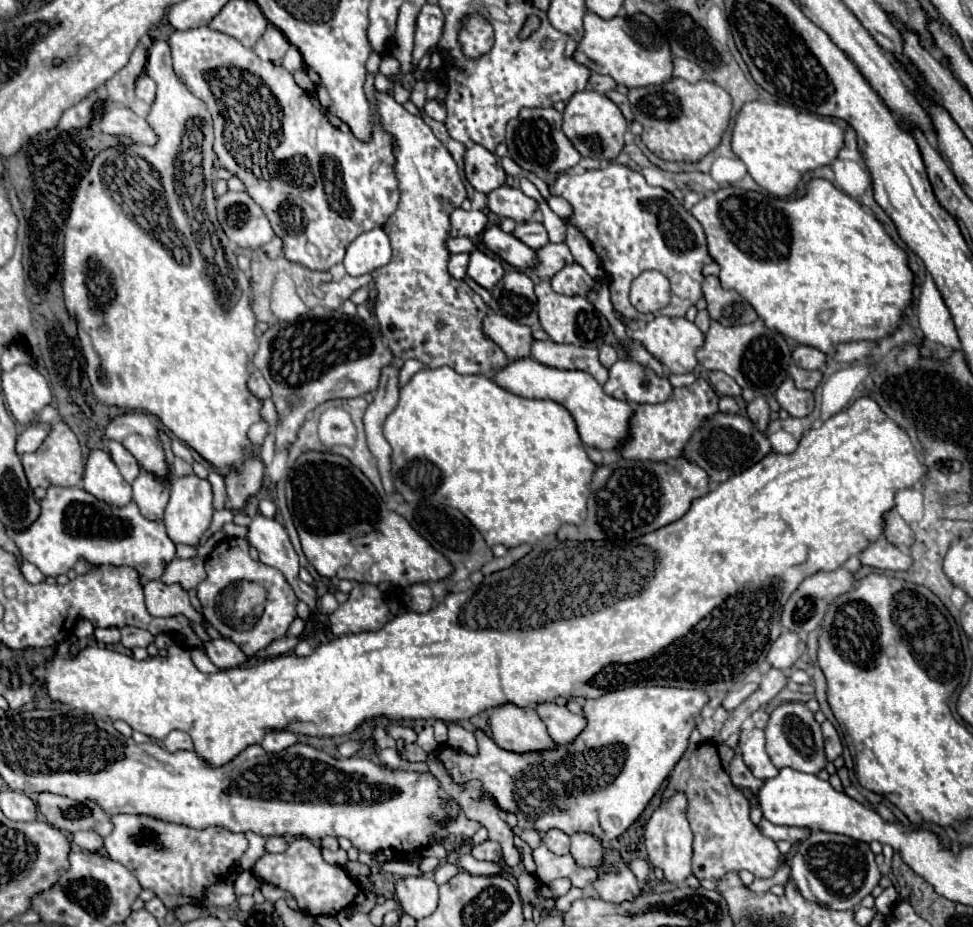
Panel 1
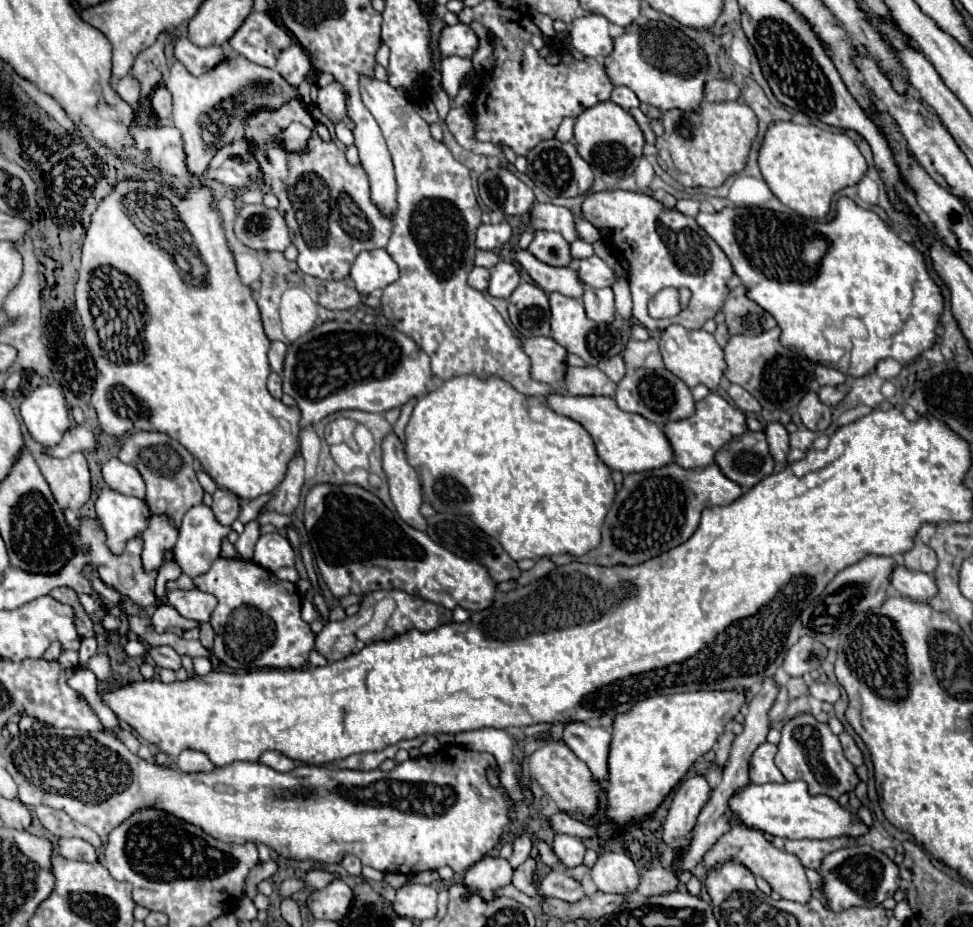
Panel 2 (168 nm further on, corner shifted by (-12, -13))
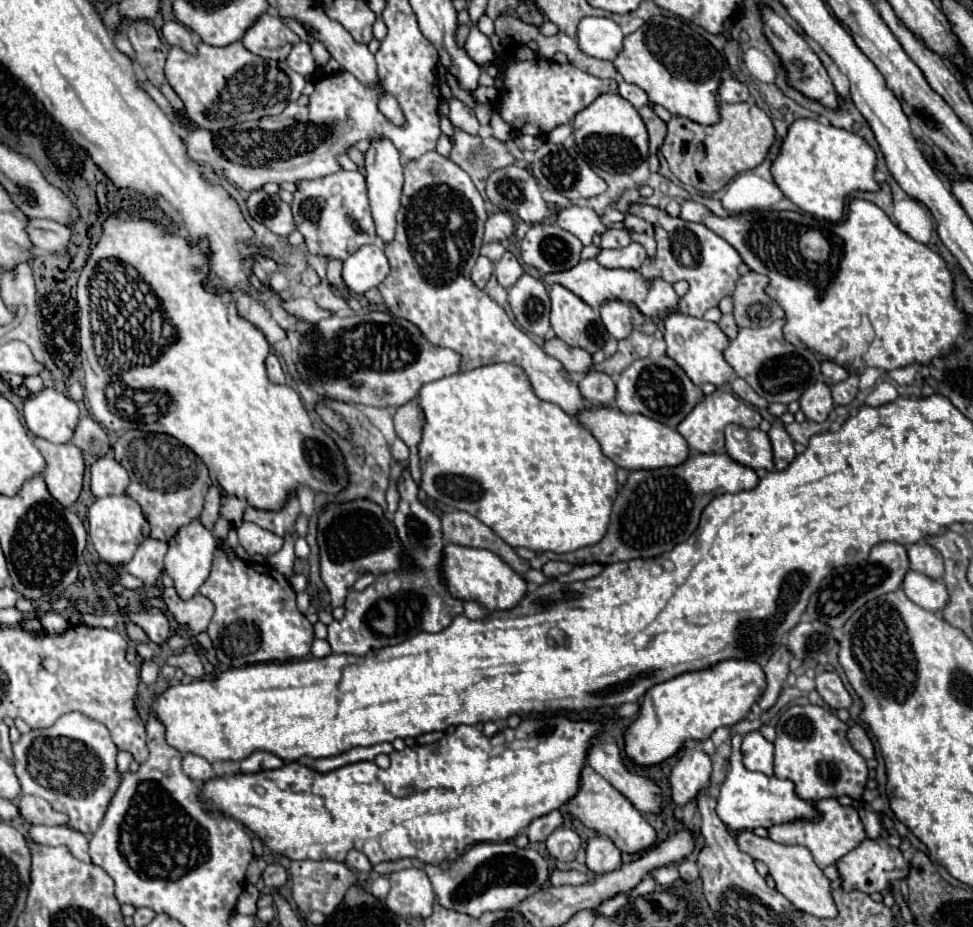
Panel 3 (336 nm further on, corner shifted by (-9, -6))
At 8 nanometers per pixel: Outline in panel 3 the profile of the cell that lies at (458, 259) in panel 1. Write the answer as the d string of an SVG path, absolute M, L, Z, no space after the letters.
M479 256L477 264L475 264L473 272L471 272L471 280L475 282L475 286L477 286L477 288L485 288L487 280L489 280L489 278L491 278L491 274L493 274L493 268L495 268L495 264L493 264L489 258Z

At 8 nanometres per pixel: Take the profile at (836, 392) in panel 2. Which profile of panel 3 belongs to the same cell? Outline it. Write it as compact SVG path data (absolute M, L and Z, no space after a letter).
M851 374L847 380L835 384L831 388L831 392L833 392L835 404L841 404L841 406L849 404L857 396L857 392L859 392L859 376L857 374Z

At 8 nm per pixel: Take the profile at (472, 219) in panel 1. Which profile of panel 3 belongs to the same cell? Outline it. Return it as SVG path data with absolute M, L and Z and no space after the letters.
M495 212L489 216L485 224L483 242L499 242L507 240L513 234L513 218L507 212Z

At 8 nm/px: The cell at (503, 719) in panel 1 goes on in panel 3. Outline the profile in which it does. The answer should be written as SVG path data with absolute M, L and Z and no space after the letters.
M591 766L583 768L581 774L581 788L573 800L567 802L567 812L579 818L587 828L597 830L599 834L613 840L613 844L625 854L637 854L649 850L657 842L657 832L651 824L641 816L641 812L617 790L613 788L601 774L597 774Z

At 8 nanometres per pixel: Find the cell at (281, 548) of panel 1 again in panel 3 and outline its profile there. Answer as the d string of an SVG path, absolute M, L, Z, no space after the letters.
M243 522L237 528L237 532L239 532L239 544L245 548L245 552L249 556L253 556L253 554L269 556L269 554L275 554L277 550L281 550L281 546L283 546L281 538L277 538L273 532L263 530L261 526L251 524L251 522Z

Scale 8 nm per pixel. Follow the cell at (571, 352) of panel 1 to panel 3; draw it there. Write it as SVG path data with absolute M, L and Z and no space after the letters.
M587 372L585 378L579 382L579 390L581 390L583 398L587 400L587 404L595 406L595 408L613 406L615 398L617 398L613 378L603 372Z

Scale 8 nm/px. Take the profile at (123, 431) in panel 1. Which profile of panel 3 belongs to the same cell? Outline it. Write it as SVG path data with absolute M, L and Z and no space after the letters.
M141 430L121 432L113 444L115 460L129 472L129 486L125 494L139 502L143 516L151 524L151 538L167 542L177 530L195 518L203 510L203 500L213 484L203 460L181 444L177 438L167 434L149 434Z

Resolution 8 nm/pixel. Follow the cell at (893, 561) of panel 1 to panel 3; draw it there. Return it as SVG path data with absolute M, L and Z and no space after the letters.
M913 570L907 572L901 588L909 600L913 600L929 612L941 612L949 602L949 590L943 584L943 580L933 580Z

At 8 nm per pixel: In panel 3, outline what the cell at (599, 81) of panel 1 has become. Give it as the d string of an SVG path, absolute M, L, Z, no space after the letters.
M623 80L619 82L619 94L621 94L623 98L627 98L635 108L643 108L643 106L649 104L647 94L645 94L639 86L629 84L629 82L623 82Z

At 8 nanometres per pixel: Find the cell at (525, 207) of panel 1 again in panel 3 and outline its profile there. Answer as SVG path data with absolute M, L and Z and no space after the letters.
M571 204L565 210L561 210L557 214L557 224L563 230L575 234L585 246L591 244L595 234L607 232L607 226L601 222L601 216L593 208L577 204Z

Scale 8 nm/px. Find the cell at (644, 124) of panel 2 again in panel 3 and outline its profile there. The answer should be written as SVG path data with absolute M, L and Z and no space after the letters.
M643 106L639 110L647 130L649 130L649 142L651 142L651 156L649 156L649 168L651 172L657 172L659 170L659 160L657 160L657 152L665 140L665 134L667 134L667 124L653 112L653 108L649 106Z

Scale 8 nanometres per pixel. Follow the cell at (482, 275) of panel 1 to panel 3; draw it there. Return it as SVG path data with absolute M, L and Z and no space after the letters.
M505 252L503 258L497 262L497 272L495 272L499 284L503 288L511 288L519 280L521 274L523 274L523 268L517 262L517 258L511 252Z

